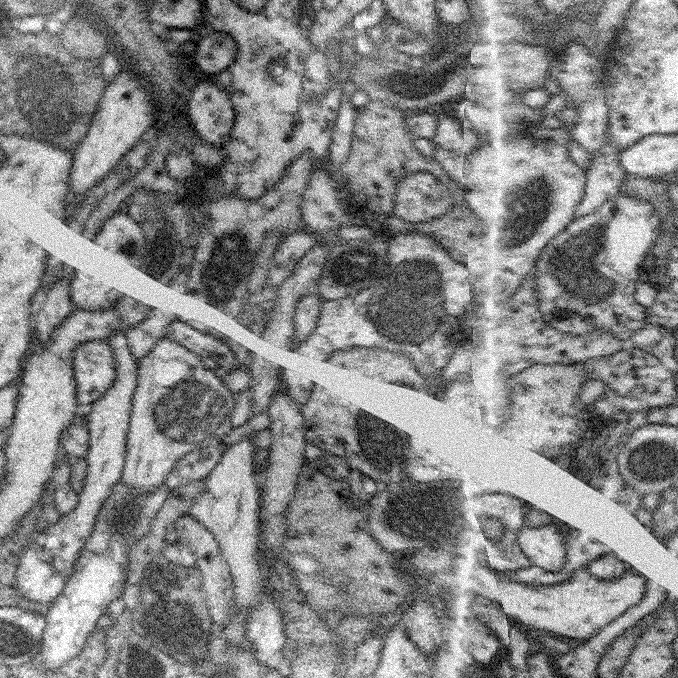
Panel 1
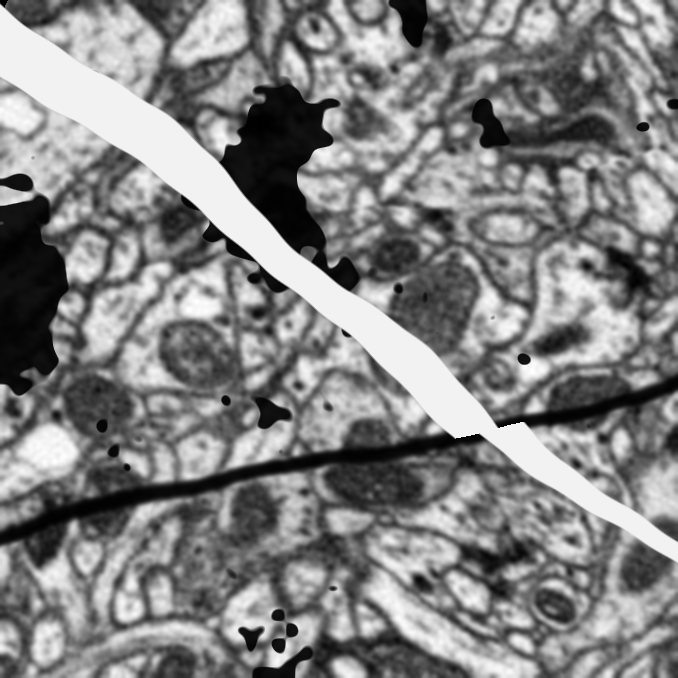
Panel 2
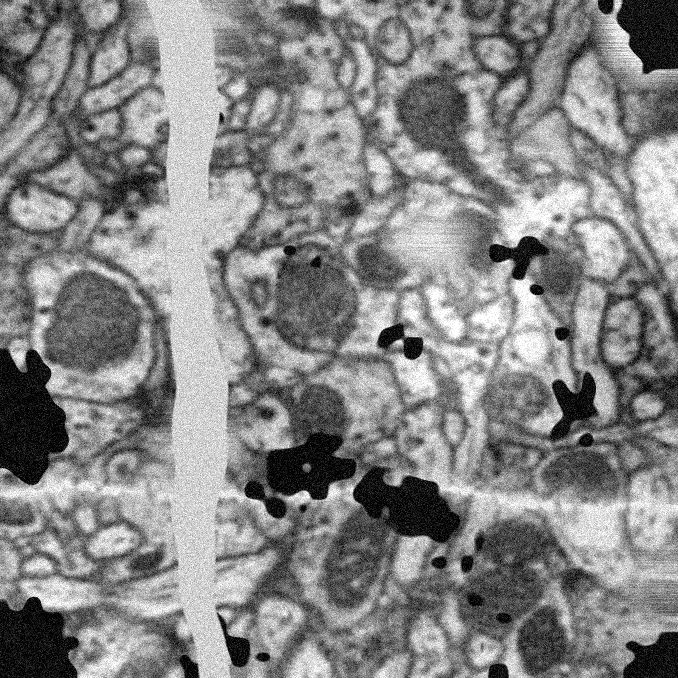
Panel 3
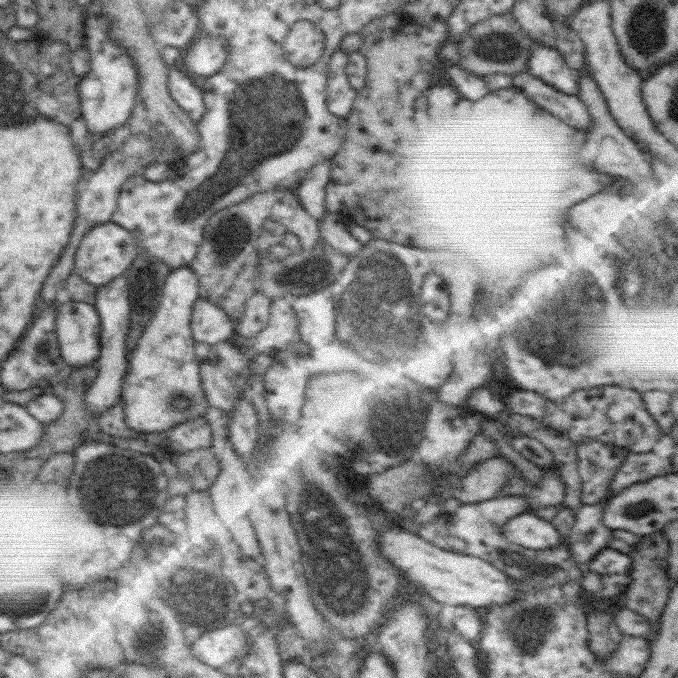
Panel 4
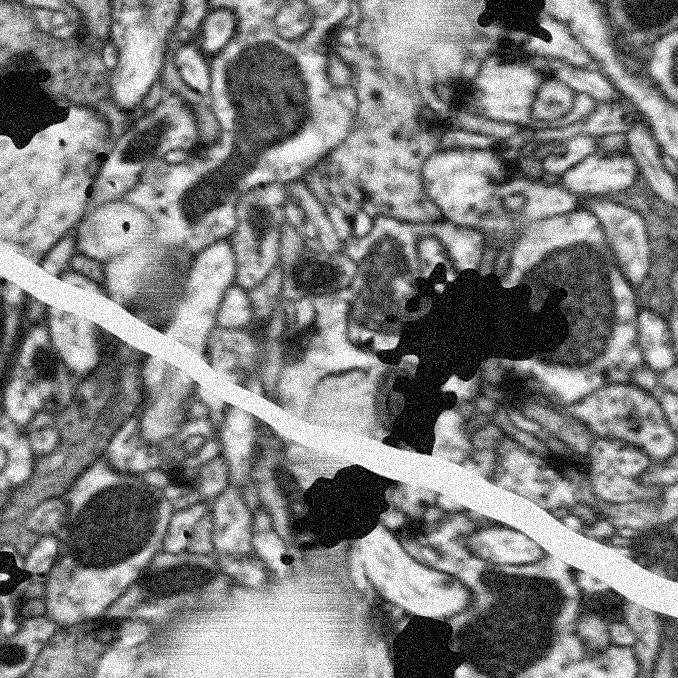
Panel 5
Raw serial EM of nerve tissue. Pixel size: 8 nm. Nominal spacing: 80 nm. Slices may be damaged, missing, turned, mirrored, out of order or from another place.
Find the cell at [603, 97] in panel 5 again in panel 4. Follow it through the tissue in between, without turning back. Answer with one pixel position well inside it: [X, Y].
[572, 110]

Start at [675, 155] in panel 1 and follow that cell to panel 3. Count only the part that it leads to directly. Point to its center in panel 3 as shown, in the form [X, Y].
[32, 208]

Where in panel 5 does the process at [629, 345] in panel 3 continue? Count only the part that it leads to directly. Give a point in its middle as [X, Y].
[76, 337]

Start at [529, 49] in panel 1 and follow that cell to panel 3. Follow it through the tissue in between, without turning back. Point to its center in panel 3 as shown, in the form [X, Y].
[143, 118]

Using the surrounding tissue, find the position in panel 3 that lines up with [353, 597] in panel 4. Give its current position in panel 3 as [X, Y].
[336, 599]

